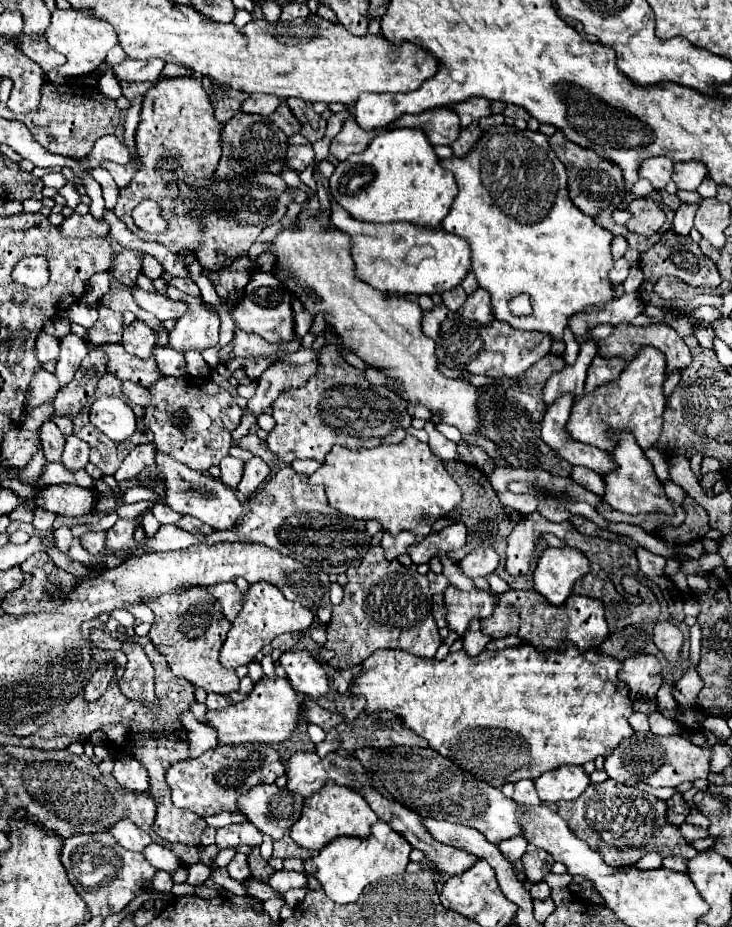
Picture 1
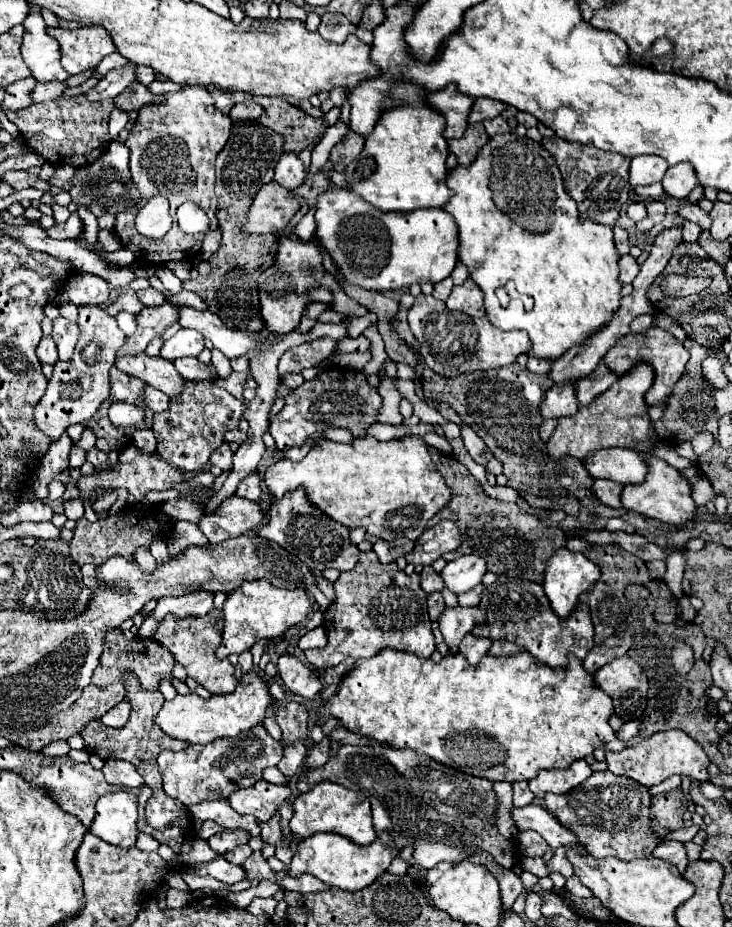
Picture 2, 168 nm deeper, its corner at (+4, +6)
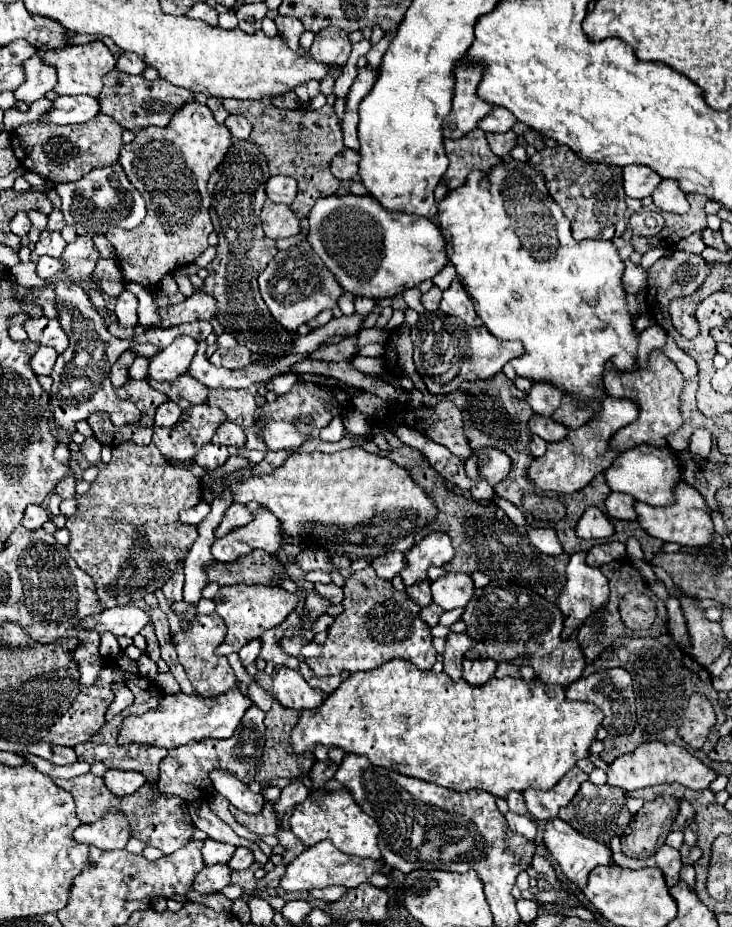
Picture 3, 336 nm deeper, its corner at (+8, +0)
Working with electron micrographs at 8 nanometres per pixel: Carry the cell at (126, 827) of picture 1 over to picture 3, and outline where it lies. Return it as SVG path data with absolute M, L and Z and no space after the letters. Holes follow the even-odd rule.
M112 808L100 820L76 828L74 838L100 850L122 850L130 840L130 830L128 818L120 810Z

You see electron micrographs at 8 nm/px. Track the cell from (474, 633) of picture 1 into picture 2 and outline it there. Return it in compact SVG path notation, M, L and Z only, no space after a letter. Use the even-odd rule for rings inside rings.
M468 634L460 644L460 652L470 666L478 666L478 662L482 660L482 656L488 652L490 646L492 642L488 638L474 638L472 634Z

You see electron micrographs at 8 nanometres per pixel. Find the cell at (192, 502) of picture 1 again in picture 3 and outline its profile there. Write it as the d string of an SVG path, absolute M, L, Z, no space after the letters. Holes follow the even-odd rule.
M258 508L250 524L230 530L224 538L214 540L212 554L220 562L230 562L246 556L254 548L262 548L270 554L276 554L280 548L280 524L270 510Z

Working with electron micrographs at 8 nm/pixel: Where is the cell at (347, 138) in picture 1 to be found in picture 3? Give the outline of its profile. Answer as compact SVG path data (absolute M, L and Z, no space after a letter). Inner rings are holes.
M344 148L344 152L340 152L332 158L330 168L338 180L350 180L358 172L358 162L360 162L360 154L356 150Z

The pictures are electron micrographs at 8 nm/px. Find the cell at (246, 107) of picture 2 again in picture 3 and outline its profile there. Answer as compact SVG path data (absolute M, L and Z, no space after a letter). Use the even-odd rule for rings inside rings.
M228 116L224 124L228 126L228 130L232 132L234 138L246 140L250 136L250 132L252 132L252 126L250 126L250 122L244 116Z

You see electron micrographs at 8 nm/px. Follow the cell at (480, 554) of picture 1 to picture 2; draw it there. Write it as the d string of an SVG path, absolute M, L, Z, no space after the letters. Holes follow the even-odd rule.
M476 554L460 556L452 562L448 562L444 566L444 570L440 572L444 586L454 594L470 592L474 586L482 584L484 574L486 574L486 562L482 558L478 558Z

